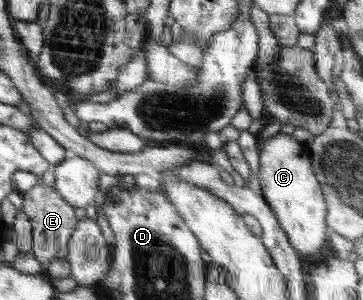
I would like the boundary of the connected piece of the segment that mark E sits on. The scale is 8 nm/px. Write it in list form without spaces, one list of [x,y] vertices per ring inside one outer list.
[[[45,183],[36,184],[31,190],[22,194],[22,197],[22,210],[29,217],[32,226],[31,253],[40,260],[43,268],[46,268],[53,260],[68,255],[68,242],[79,222],[75,215],[75,207],[65,202],[55,187],[47,186]]]

